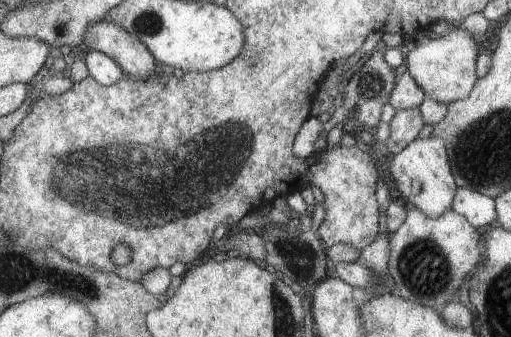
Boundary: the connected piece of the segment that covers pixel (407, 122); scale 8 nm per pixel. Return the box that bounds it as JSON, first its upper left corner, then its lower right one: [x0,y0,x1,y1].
[385,107,424,155]

